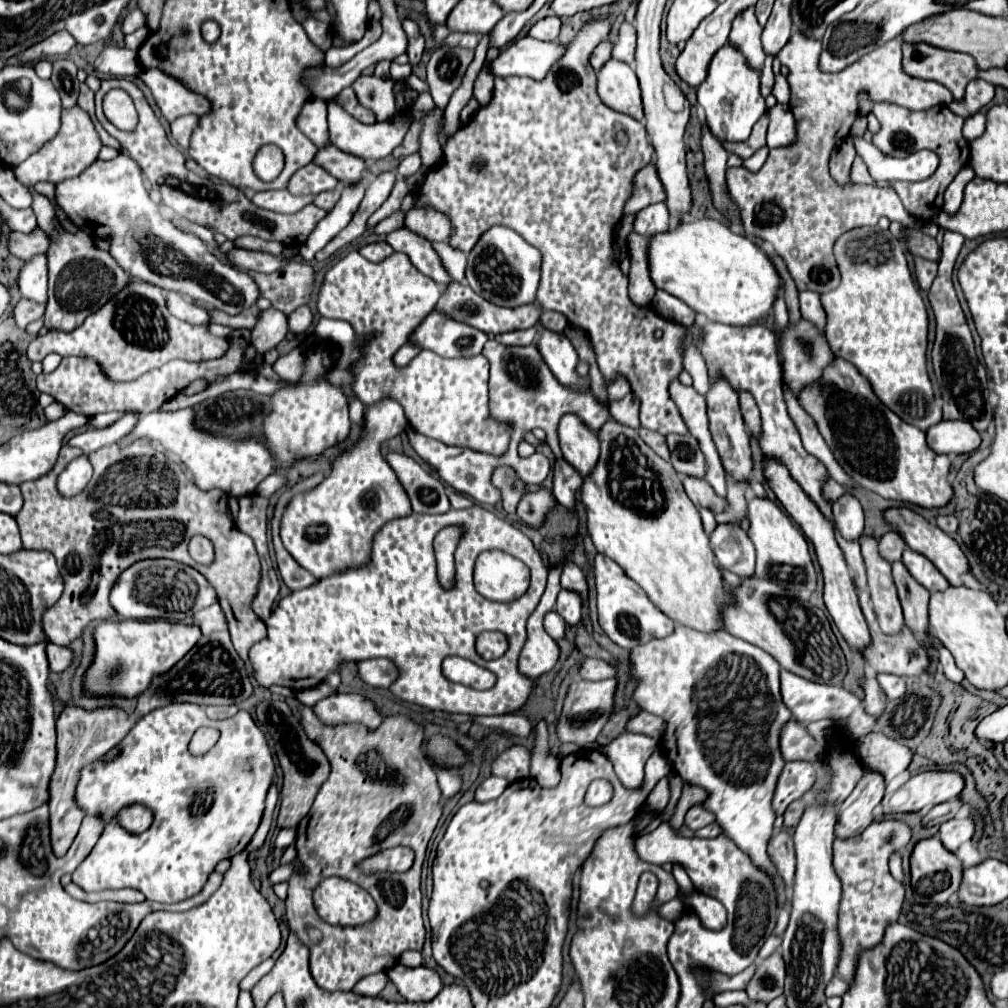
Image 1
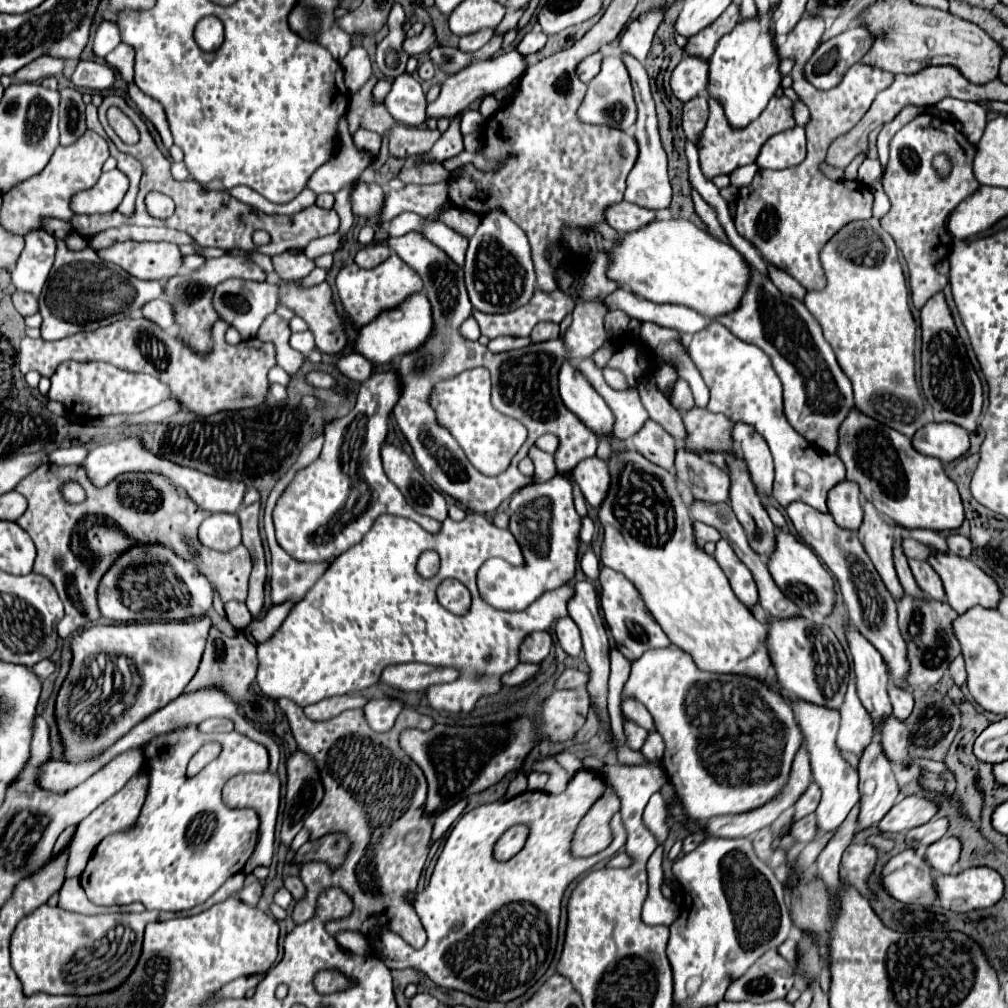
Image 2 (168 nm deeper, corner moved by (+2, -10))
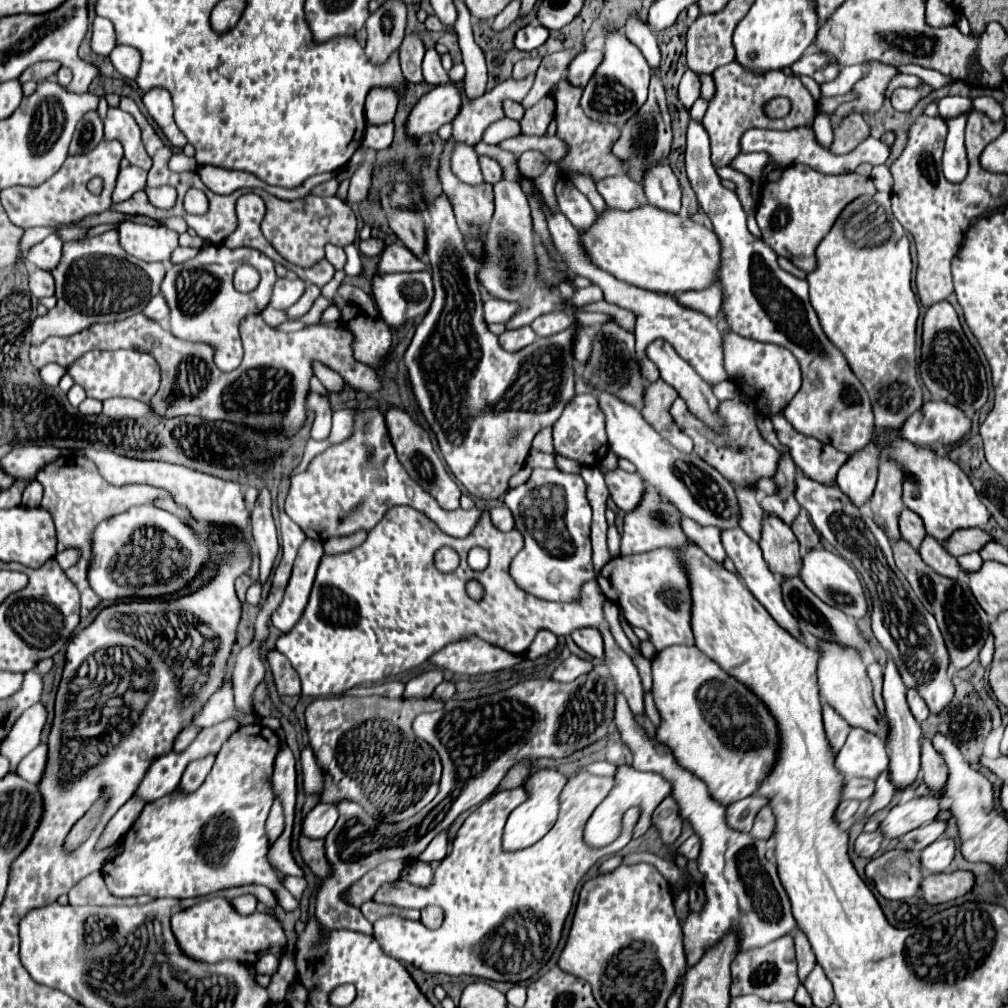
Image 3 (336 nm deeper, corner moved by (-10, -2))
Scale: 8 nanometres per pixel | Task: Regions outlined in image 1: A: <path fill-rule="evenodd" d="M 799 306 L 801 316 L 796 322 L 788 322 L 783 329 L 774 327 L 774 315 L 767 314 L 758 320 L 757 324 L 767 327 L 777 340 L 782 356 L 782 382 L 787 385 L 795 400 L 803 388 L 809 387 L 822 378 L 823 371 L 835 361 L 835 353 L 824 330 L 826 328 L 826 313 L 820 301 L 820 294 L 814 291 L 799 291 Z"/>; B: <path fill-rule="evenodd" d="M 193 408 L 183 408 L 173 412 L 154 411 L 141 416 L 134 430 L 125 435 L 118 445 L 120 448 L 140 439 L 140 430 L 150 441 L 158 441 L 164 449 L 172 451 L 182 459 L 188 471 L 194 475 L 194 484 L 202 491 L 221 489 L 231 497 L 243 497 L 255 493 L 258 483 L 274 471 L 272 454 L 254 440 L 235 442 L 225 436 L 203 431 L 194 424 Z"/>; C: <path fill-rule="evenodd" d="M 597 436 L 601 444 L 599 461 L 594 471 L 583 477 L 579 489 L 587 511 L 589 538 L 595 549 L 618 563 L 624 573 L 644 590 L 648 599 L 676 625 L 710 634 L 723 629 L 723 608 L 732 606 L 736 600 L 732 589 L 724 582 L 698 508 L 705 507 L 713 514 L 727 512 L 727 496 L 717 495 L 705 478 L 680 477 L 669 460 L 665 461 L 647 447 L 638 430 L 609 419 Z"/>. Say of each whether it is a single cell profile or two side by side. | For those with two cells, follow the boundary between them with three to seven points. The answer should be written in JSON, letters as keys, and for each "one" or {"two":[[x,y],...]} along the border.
{"A":{"two":[[801,316],[814,322],[823,331]]},"B":"one","C":{"two":[[682,477],[682,486],[689,500],[697,508]]}}

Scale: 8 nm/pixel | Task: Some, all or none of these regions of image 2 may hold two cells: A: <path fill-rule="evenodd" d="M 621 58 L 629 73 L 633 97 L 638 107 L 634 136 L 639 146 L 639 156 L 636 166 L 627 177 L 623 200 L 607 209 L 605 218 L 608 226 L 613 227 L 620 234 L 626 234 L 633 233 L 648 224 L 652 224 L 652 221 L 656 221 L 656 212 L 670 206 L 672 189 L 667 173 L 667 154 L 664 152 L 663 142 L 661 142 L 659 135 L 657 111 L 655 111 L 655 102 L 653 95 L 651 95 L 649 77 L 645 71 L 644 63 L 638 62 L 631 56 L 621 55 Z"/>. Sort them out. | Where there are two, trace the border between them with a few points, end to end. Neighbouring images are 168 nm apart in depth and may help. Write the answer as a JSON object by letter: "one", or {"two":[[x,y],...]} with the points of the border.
{"A":{"two":[[622,200],[639,206],[656,211]]}}

